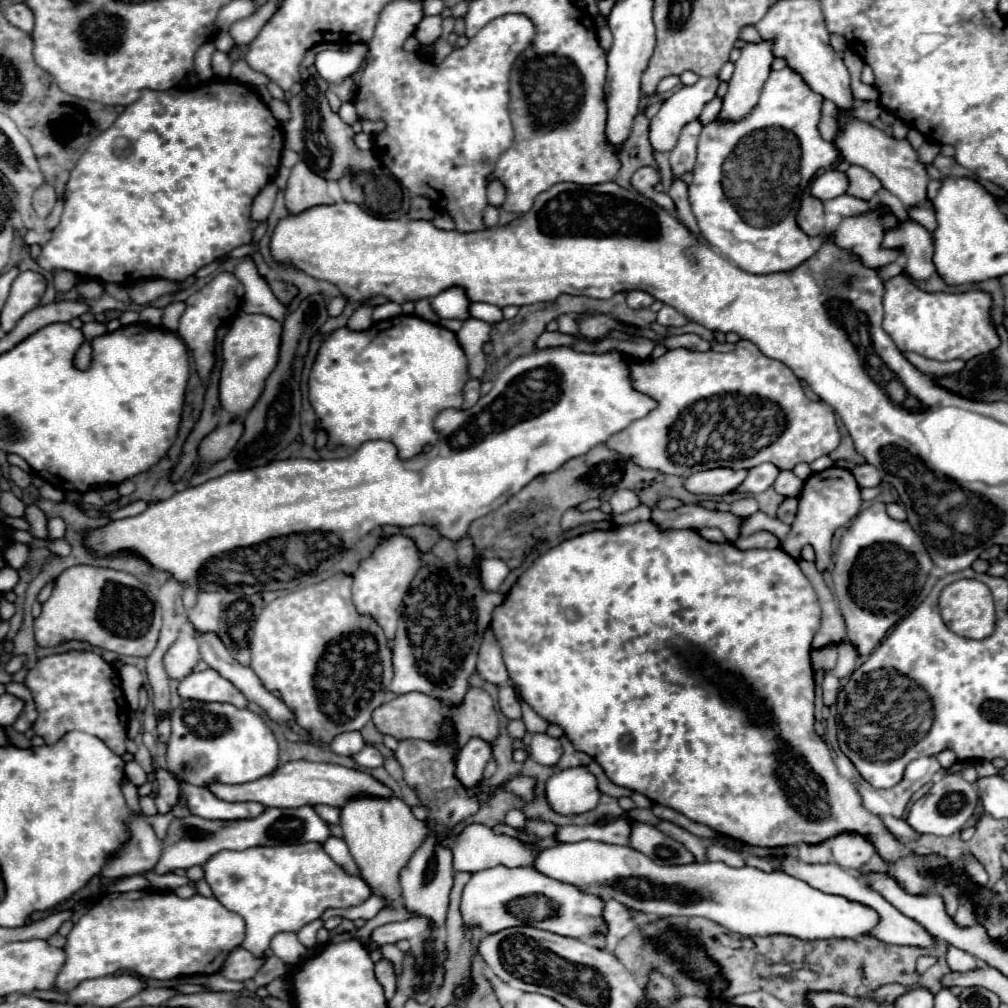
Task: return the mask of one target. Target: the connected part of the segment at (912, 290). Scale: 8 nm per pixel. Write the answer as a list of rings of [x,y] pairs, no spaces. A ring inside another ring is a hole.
[[[895,276],[885,282],[883,330],[899,350],[917,352],[933,360],[969,360],[999,346],[995,328],[989,324],[991,296],[985,292],[967,294],[927,294],[907,278]]]

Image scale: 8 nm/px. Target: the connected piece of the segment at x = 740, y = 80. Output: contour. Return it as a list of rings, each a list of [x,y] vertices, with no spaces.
[[[747,44],[741,48],[741,58],[735,62],[735,72],[729,80],[729,90],[723,98],[717,120],[739,122],[751,114],[759,102],[761,88],[771,72],[771,44]]]

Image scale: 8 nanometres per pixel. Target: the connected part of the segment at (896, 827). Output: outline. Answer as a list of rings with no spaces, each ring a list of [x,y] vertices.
[[[882,816],[881,820],[885,827],[894,835],[903,835],[912,839],[917,837],[917,833],[907,824],[906,820],[893,816]]]

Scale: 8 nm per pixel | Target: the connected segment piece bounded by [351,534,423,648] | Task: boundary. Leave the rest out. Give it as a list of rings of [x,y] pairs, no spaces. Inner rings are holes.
[[[393,534],[379,542],[379,546],[371,552],[369,558],[361,560],[357,570],[351,574],[353,578],[353,602],[361,614],[367,614],[383,626],[383,632],[387,634],[387,646],[393,648],[395,644],[395,630],[397,630],[397,608],[401,606],[401,598],[407,594],[407,586],[411,584],[411,578],[419,572],[419,566],[423,566],[421,554],[417,550],[417,544],[413,538],[405,534]]]

